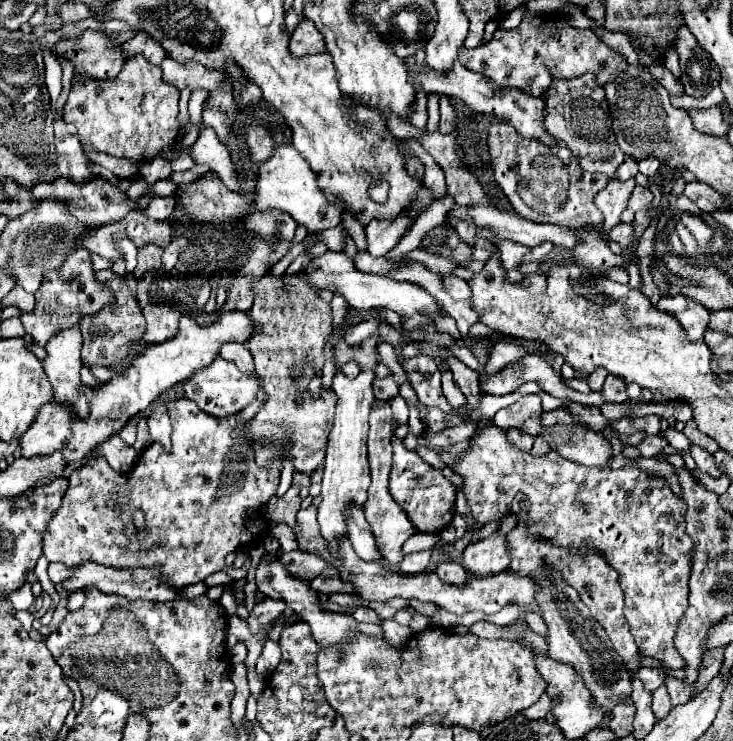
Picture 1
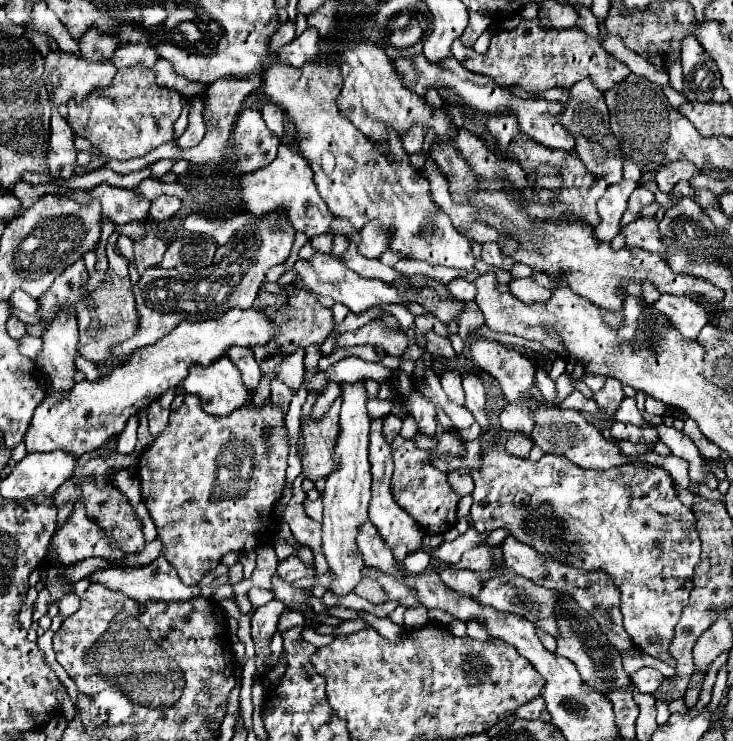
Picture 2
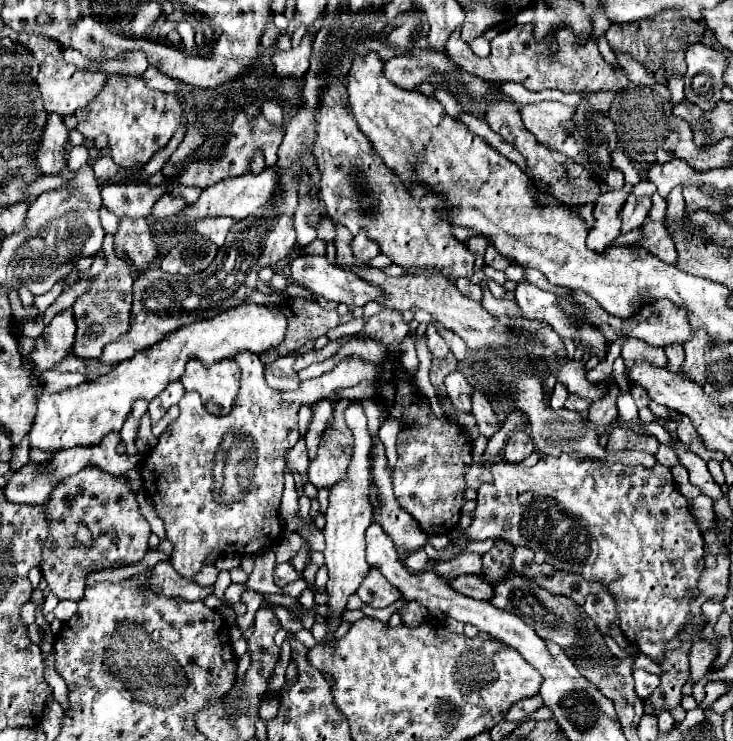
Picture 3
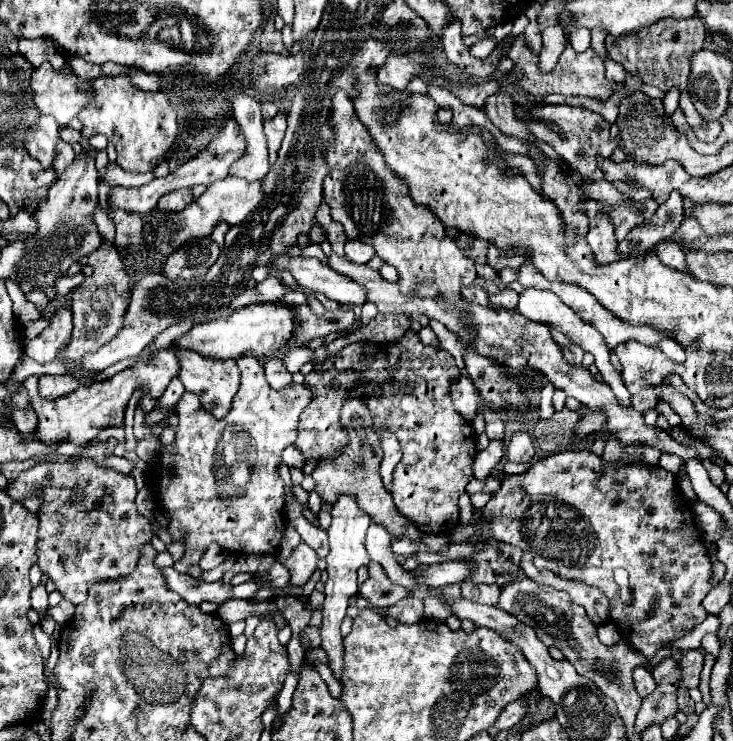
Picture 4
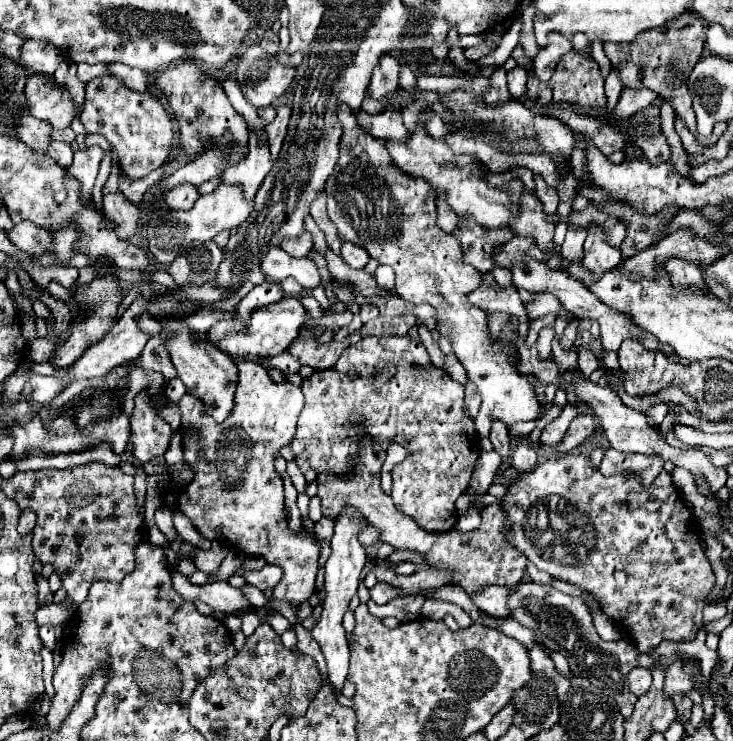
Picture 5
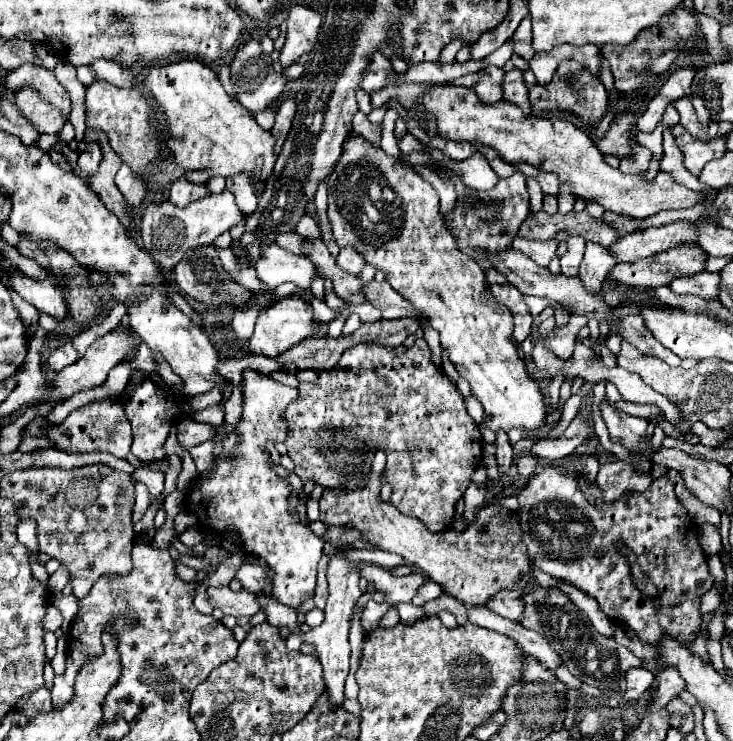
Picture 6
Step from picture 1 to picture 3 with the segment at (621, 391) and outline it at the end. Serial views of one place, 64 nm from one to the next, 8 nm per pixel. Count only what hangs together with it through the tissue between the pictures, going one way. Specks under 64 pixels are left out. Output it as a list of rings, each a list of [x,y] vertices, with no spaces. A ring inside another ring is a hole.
[[[612,384],[612,396],[608,396],[608,400],[598,400],[596,404],[590,406],[586,418],[590,424],[596,426],[604,426],[604,424],[612,424],[614,416],[616,416],[616,398],[618,398],[618,388]]]

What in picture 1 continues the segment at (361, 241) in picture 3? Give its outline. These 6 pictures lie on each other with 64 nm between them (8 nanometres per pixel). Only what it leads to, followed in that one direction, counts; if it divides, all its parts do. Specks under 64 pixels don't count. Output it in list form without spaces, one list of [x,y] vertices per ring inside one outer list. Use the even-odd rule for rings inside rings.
[[[372,220],[368,224],[366,232],[366,252],[372,256],[384,256],[388,254],[400,240],[400,232],[408,228],[406,220],[396,220],[396,224],[390,224],[388,220]]]

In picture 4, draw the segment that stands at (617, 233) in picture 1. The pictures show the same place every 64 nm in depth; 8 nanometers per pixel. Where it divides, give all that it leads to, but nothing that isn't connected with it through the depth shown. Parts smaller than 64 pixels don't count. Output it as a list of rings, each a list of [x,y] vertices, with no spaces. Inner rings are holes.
[[[660,242],[658,248],[656,248],[656,256],[660,258],[660,262],[668,268],[674,268],[678,272],[684,272],[684,274],[690,274],[688,270],[688,264],[686,264],[686,256],[680,248],[676,248],[676,244],[664,244]]]

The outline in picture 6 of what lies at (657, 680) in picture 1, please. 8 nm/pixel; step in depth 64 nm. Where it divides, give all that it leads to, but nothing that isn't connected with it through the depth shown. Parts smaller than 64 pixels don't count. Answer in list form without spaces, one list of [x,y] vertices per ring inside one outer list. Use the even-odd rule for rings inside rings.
[[[632,668],[626,672],[624,700],[638,700],[654,682],[654,674],[646,668]]]

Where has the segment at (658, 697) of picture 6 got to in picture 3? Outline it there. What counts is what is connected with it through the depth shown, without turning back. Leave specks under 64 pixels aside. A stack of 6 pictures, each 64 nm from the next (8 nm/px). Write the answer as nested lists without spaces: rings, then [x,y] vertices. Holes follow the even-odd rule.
[[[704,638],[700,642],[696,642],[696,644],[692,644],[690,654],[688,654],[688,660],[690,660],[690,680],[692,680],[692,684],[696,684],[708,672],[708,668],[714,662],[714,658],[716,658],[714,648]]]

